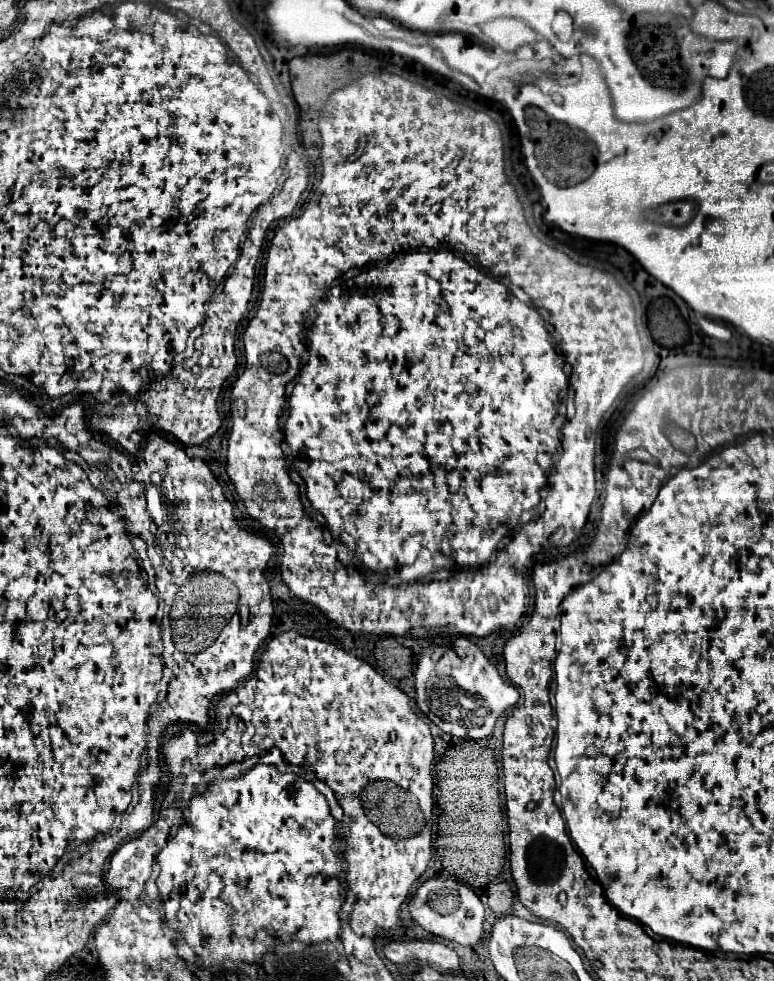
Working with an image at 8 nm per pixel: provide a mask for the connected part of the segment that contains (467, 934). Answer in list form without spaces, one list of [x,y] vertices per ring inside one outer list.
[[[428,879],[424,881],[416,895],[410,901],[410,915],[412,919],[422,925],[434,937],[454,941],[458,945],[476,945],[482,939],[482,925],[484,925],[484,905],[478,895],[456,879]]]

